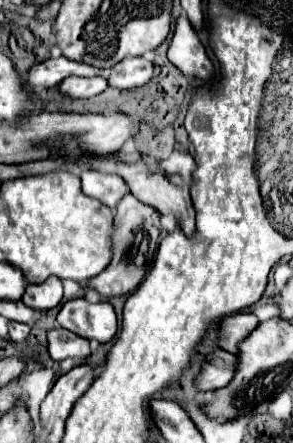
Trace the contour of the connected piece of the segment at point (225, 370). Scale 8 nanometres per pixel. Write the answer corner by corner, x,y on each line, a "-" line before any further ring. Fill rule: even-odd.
216,348
212,354
208,354
206,362
202,364
198,378
194,380
194,386
202,392
222,388
234,376
234,366
236,366
236,356

